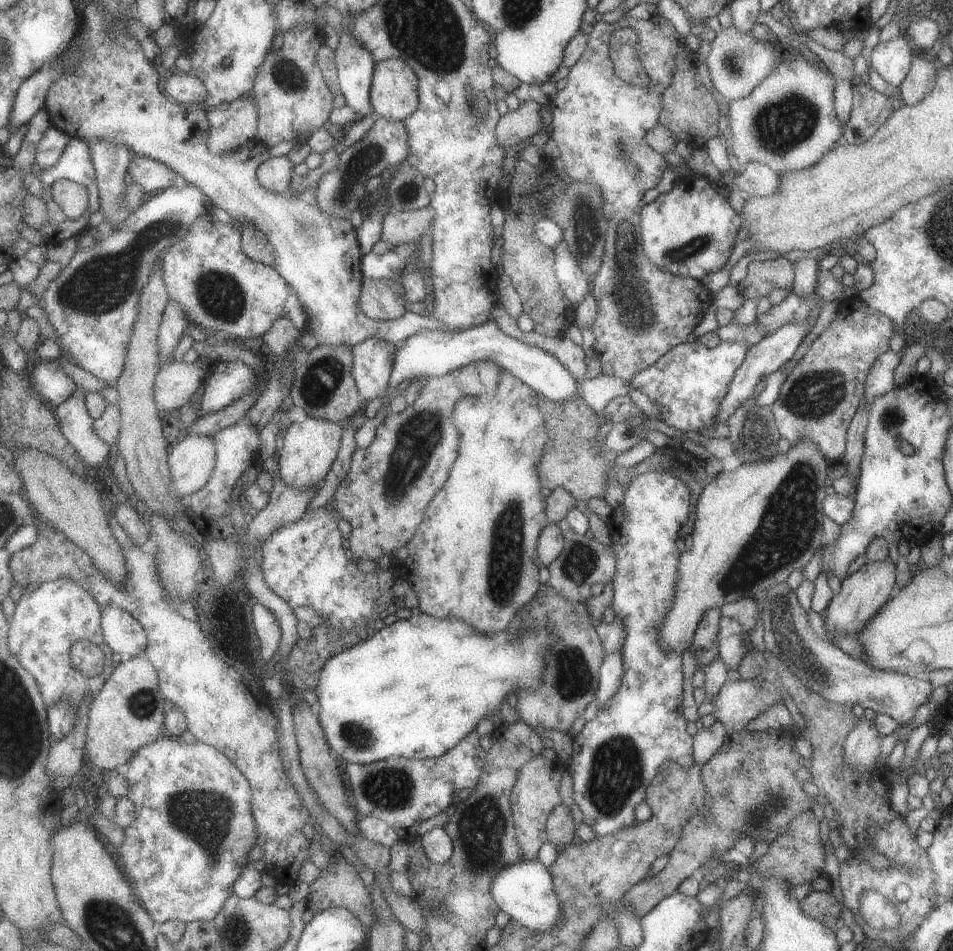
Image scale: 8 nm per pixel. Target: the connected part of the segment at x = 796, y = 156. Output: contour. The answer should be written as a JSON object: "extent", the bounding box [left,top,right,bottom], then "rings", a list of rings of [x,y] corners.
{"extent":[727,53,843,173],"rings":[[[799,53],[780,58],[780,61],[768,72],[768,75],[761,80],[755,88],[752,88],[746,97],[728,101],[728,119],[731,139],[727,140],[727,143],[731,147],[732,153],[736,158],[736,169],[742,169],[749,161],[766,164],[769,168],[776,170],[778,173],[782,173],[783,171],[798,171],[815,164],[824,154],[827,154],[842,140],[843,126],[841,126],[834,111],[833,89],[834,78],[826,68],[820,69],[815,63],[805,60]]]}

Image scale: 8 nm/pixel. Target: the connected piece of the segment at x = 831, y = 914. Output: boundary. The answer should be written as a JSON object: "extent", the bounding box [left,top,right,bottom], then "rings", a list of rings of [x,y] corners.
{"extent":[798,890,841,930],"rings":[[[810,890],[798,903],[805,916],[834,930],[835,920],[840,918],[839,909],[841,905],[837,903],[830,890],[825,892]]]}

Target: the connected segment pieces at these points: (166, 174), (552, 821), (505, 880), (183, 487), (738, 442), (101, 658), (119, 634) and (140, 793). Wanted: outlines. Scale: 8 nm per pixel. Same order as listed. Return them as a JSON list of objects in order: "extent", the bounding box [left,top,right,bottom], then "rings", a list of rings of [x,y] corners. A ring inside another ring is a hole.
[{"extent":[129,156,175,192],"rings":[[[133,156],[129,175],[133,182],[146,188],[149,192],[161,192],[173,186],[173,174],[175,171],[163,162],[146,156]]]},{"extent":[548,803,577,850],"rings":[[[564,803],[557,805],[548,818],[550,841],[561,850],[567,845],[572,845],[577,842],[577,827],[571,808]]]},{"extent":[491,859,562,932],"rings":[[[523,859],[518,863],[506,865],[499,876],[495,875],[491,894],[500,910],[505,911],[511,918],[534,931],[545,932],[557,927],[562,915],[562,904],[556,893],[553,877],[554,871],[543,860],[528,861]]]},{"extent":[168,435,218,501],"rings":[[[189,435],[187,438],[180,438],[174,441],[168,459],[172,472],[172,483],[176,486],[176,491],[182,496],[184,501],[187,495],[201,490],[210,483],[218,463],[217,452],[214,437]]]},{"extent":[725,397,780,463],"rings":[[[752,397],[726,418],[725,426],[730,431],[727,438],[743,463],[770,459],[777,454],[780,434],[774,416],[768,406],[756,405]]]},{"extent":[70,639,107,678],"rings":[[[89,639],[77,641],[70,652],[74,667],[89,678],[95,678],[105,670],[107,659],[103,649]]]},{"extent":[102,607,148,657],"rings":[[[119,607],[102,608],[102,627],[106,641],[114,652],[124,657],[139,657],[148,648],[146,628],[129,611]]]},{"extent":[118,734,258,926],"rings":[[[167,734],[153,744],[141,748],[122,771],[130,780],[131,790],[128,797],[136,804],[138,819],[125,829],[125,840],[118,848],[121,855],[119,860],[123,870],[138,892],[140,900],[158,926],[174,920],[183,921],[187,924],[204,921],[214,922],[216,916],[226,906],[227,900],[234,895],[235,881],[243,874],[247,866],[251,866],[249,863],[250,852],[258,845],[258,824],[254,817],[254,792],[250,780],[234,761],[218,748],[201,741],[187,744],[182,739],[176,739]]]}]

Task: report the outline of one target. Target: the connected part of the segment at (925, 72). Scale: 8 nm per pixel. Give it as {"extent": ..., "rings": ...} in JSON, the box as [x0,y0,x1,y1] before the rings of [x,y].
{"extent":[899,49,936,106],"rings":[[[914,49],[911,66],[903,82],[899,84],[900,100],[907,106],[913,106],[934,87],[936,77],[936,64],[926,55]]]}

